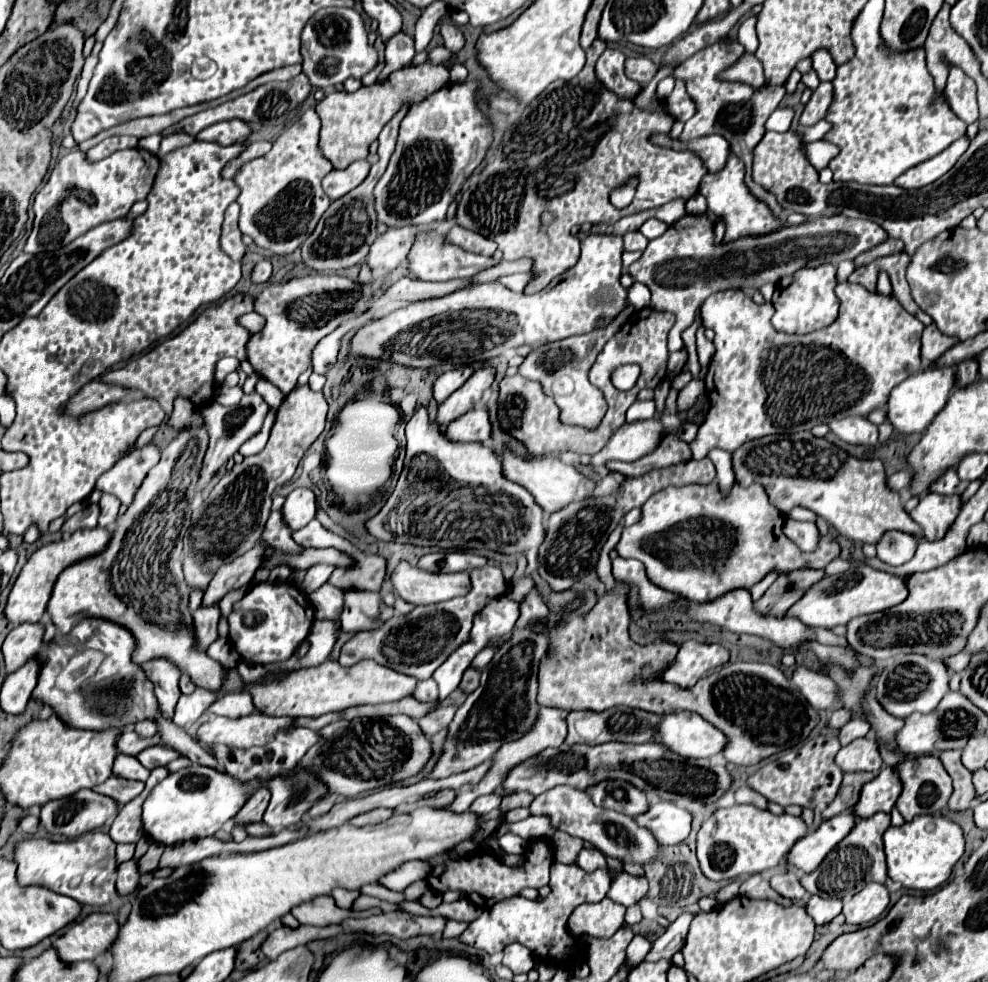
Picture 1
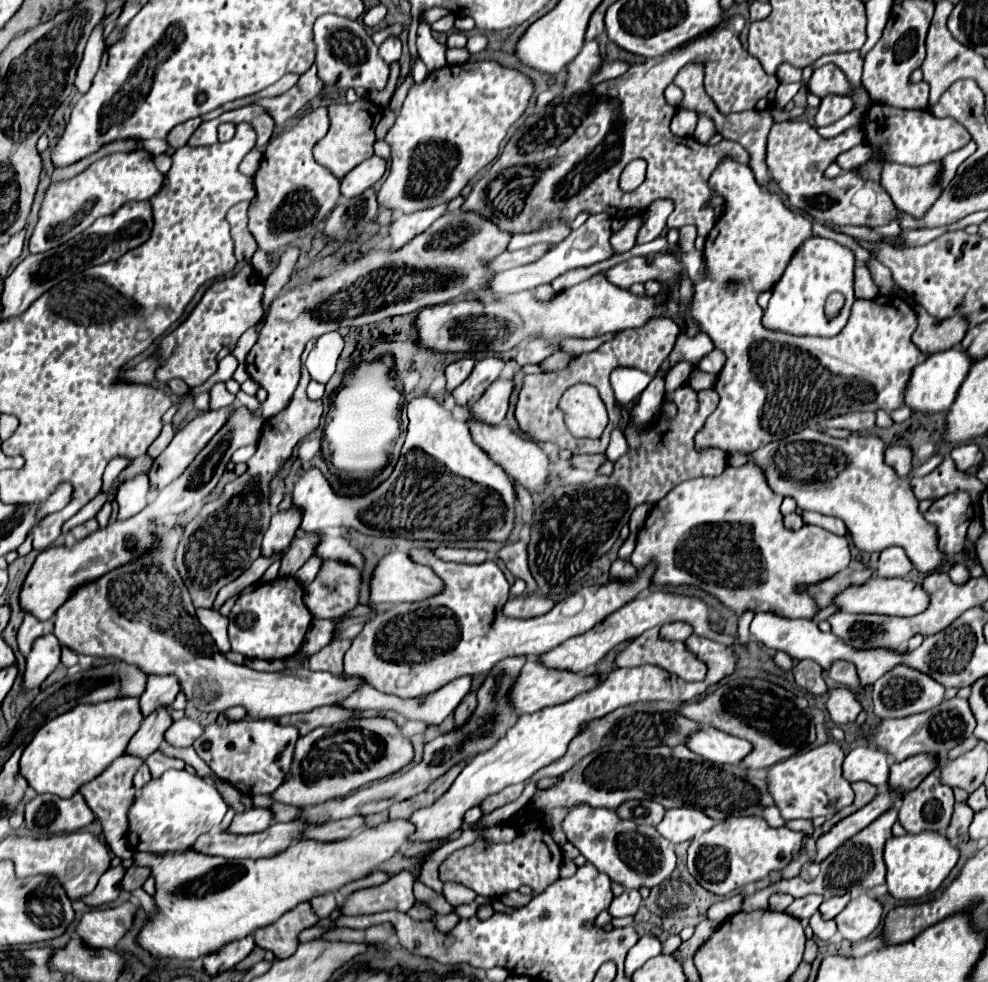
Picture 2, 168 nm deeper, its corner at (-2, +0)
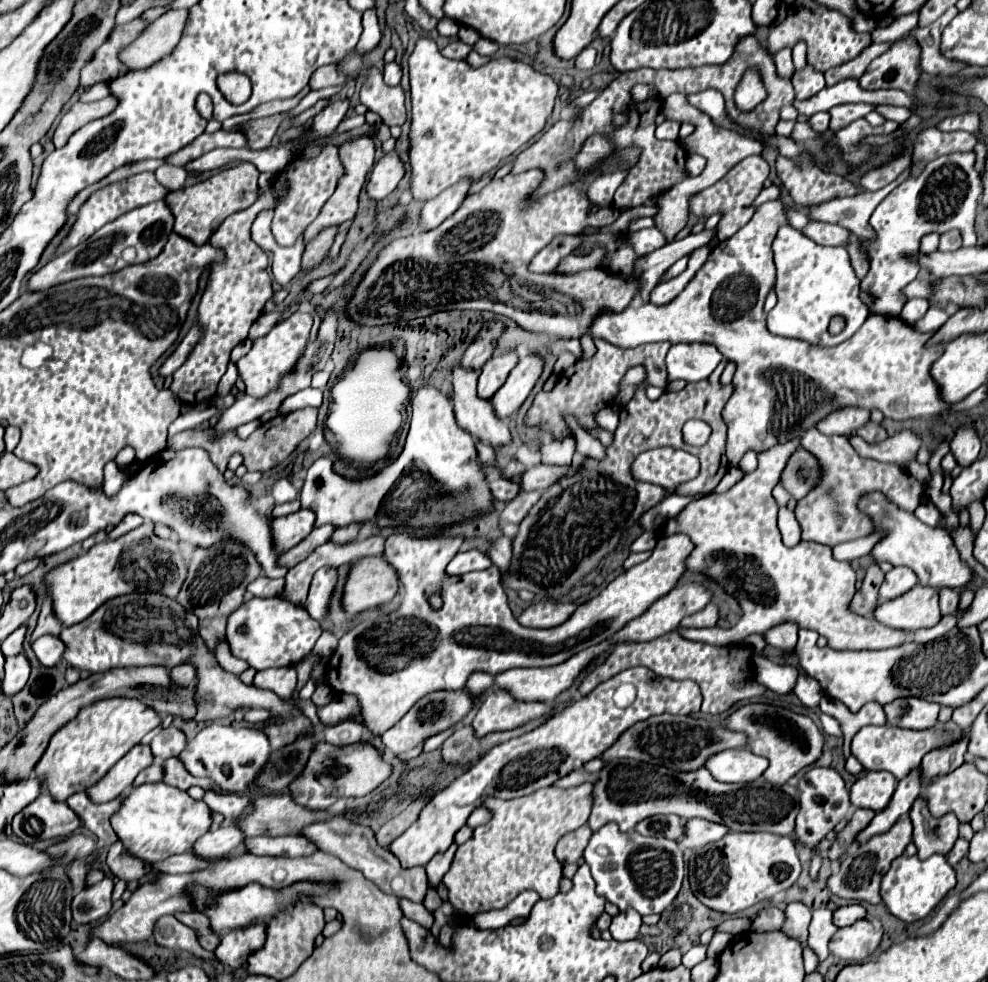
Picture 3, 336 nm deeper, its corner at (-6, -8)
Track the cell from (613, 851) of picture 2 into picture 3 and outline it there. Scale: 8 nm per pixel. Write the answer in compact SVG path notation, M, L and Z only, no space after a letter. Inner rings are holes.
M616 824L602 826L592 834L584 860L592 868L596 892L616 904L620 912L634 908L640 916L662 914L678 896L684 876L682 848L668 838L648 838L638 832L620 832Z

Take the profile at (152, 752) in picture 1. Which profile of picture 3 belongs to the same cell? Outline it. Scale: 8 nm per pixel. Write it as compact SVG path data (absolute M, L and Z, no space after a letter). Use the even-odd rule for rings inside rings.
M78 792L78 794L72 794L66 804L76 812L76 816L82 820L82 826L86 826L90 832L96 834L98 838L98 844L108 848L110 844L114 844L118 838L116 834L112 834L112 826L110 826L110 816L116 812L116 806L120 804L120 798L118 796L116 800L112 802L106 802L106 804L92 804L88 800L88 796L84 792Z

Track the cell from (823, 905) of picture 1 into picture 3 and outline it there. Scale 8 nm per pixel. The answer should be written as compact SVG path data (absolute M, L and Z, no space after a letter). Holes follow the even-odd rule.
M850 904L850 906L842 906L834 912L834 924L844 928L844 926L850 926L858 920L864 920L866 918L866 908L862 904Z

